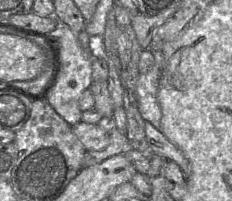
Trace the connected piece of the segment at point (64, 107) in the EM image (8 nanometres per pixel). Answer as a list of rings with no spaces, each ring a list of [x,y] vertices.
[[[59,25],[56,32],[52,32],[56,55],[59,62],[59,75],[54,87],[47,95],[47,101],[52,108],[70,125],[75,126],[81,122],[82,111],[79,108],[79,101],[82,93],[89,89],[92,80],[92,53],[89,49],[90,36],[85,29],[81,32],[74,32],[66,26]]]

